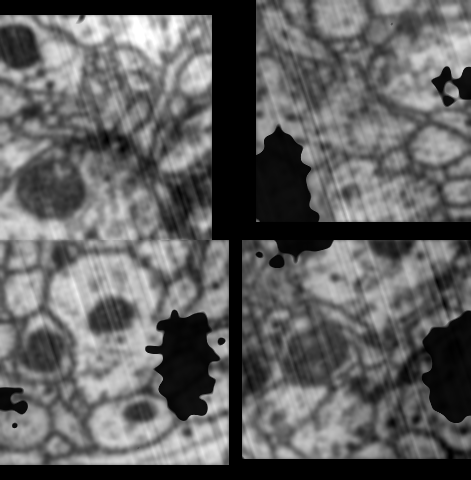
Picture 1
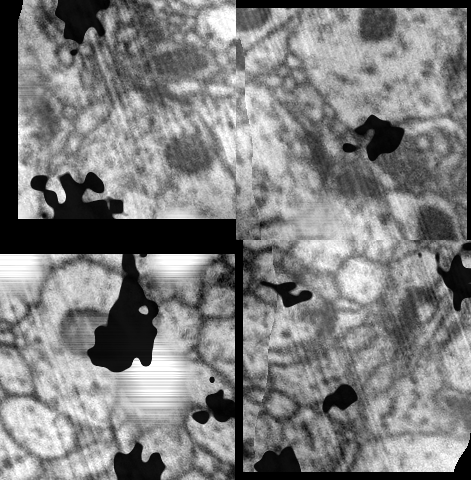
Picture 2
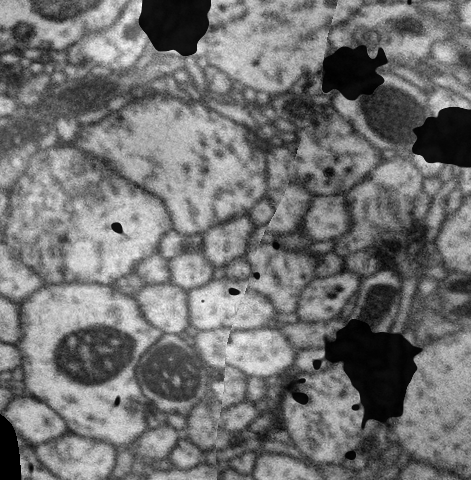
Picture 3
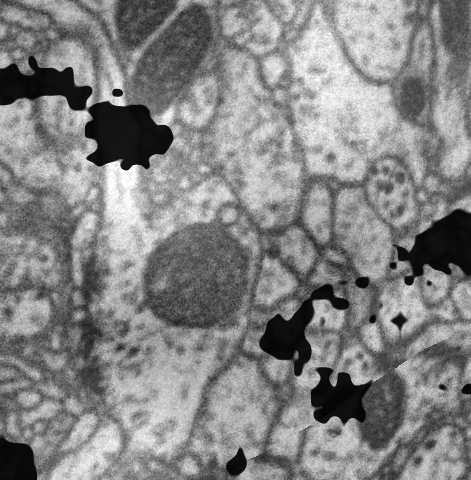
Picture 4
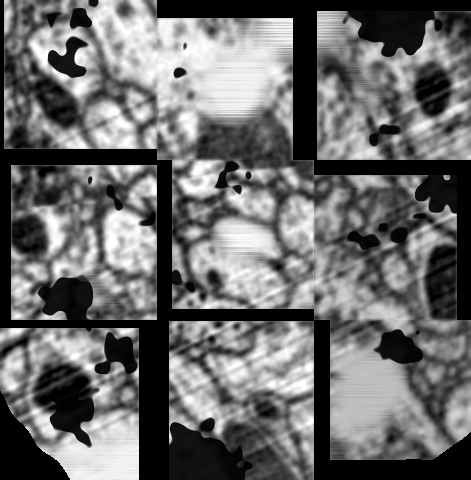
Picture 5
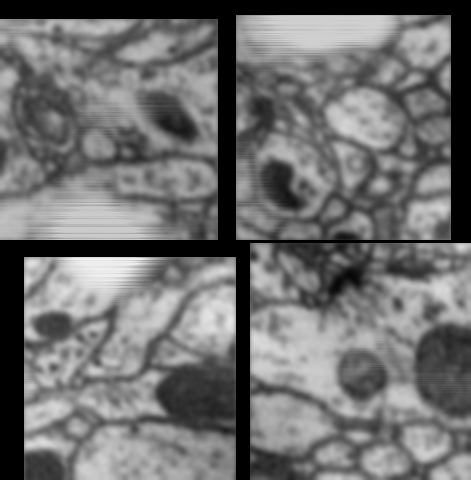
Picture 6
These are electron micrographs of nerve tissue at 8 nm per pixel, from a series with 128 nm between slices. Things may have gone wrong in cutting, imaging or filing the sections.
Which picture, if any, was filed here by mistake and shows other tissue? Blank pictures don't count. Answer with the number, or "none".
none

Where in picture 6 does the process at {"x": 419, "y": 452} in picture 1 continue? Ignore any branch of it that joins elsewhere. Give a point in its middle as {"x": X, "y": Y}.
{"x": 428, "y": 444}

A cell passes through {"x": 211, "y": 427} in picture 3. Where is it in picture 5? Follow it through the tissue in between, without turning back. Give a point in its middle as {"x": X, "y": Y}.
{"x": 142, "y": 293}

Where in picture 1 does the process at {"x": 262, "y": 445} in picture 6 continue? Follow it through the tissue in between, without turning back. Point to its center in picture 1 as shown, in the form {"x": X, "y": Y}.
{"x": 81, "y": 210}

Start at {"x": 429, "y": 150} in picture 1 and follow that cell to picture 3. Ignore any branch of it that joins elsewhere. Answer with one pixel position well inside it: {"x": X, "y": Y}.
{"x": 266, "y": 352}

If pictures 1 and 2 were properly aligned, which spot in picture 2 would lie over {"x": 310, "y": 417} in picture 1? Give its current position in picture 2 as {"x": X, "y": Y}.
{"x": 404, "y": 229}

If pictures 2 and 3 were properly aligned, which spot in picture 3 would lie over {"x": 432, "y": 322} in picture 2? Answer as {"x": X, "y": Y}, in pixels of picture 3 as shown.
{"x": 427, "y": 221}

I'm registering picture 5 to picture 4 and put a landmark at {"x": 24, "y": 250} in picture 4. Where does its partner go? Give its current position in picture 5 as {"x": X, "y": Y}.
{"x": 415, "y": 62}

